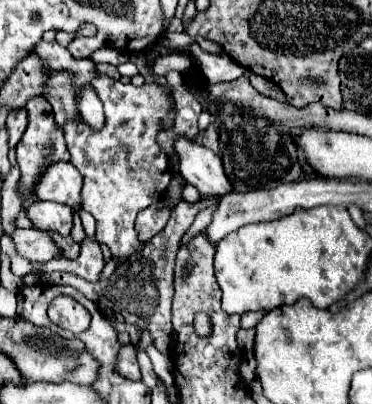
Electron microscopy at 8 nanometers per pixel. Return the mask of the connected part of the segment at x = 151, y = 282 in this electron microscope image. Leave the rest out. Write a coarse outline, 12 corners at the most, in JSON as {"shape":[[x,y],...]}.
{"shape":[[219,198],[181,200],[167,226],[109,280],[49,272],[97,306],[147,328],[171,350],[173,268],[197,212]]}

